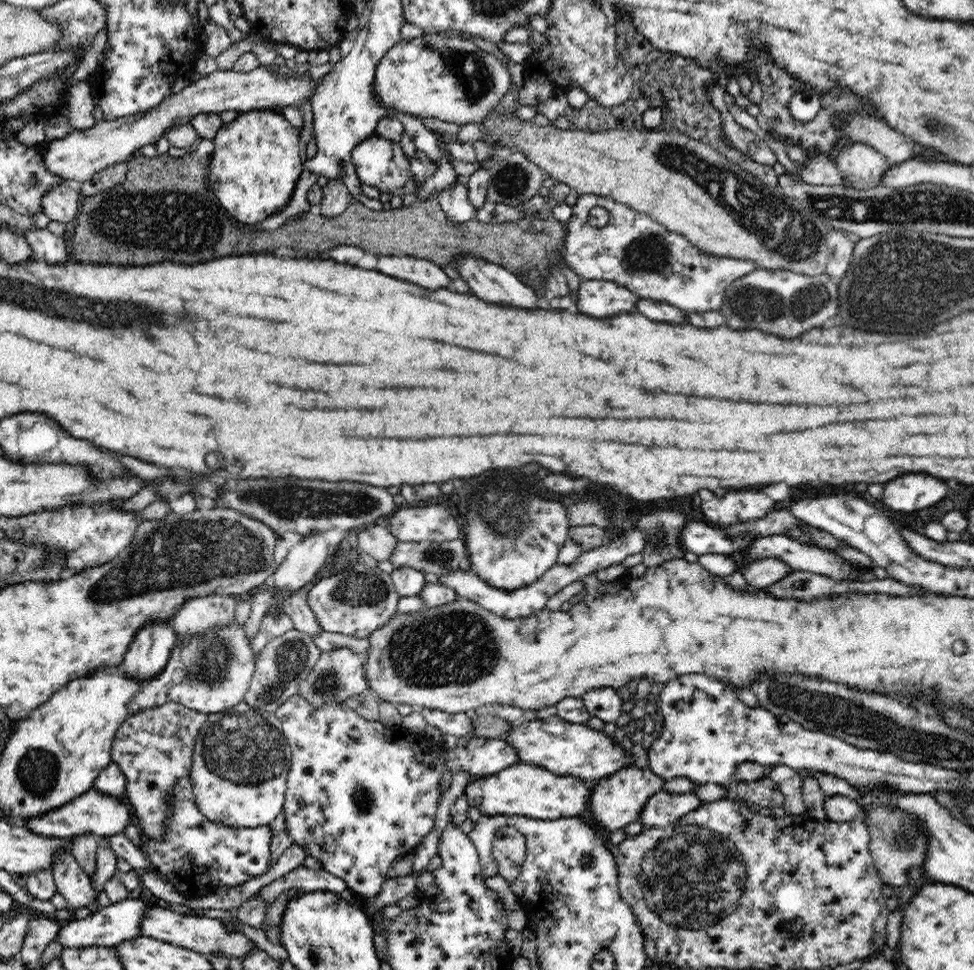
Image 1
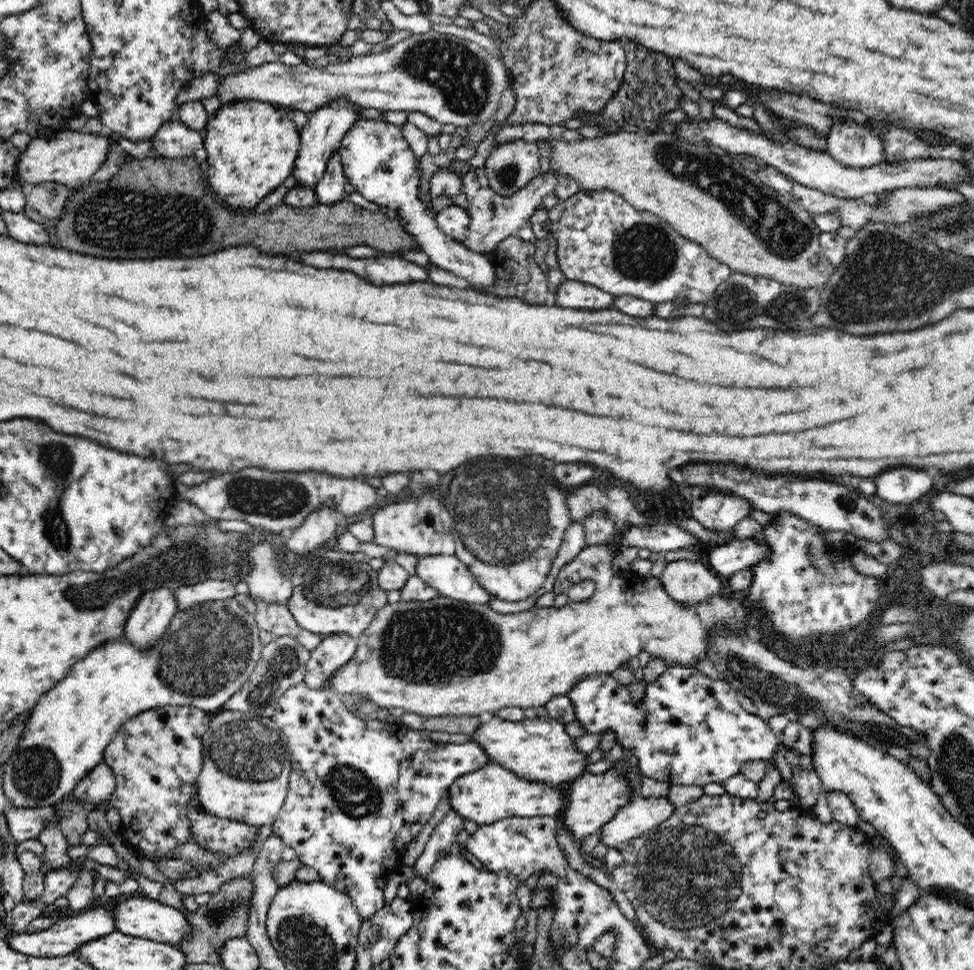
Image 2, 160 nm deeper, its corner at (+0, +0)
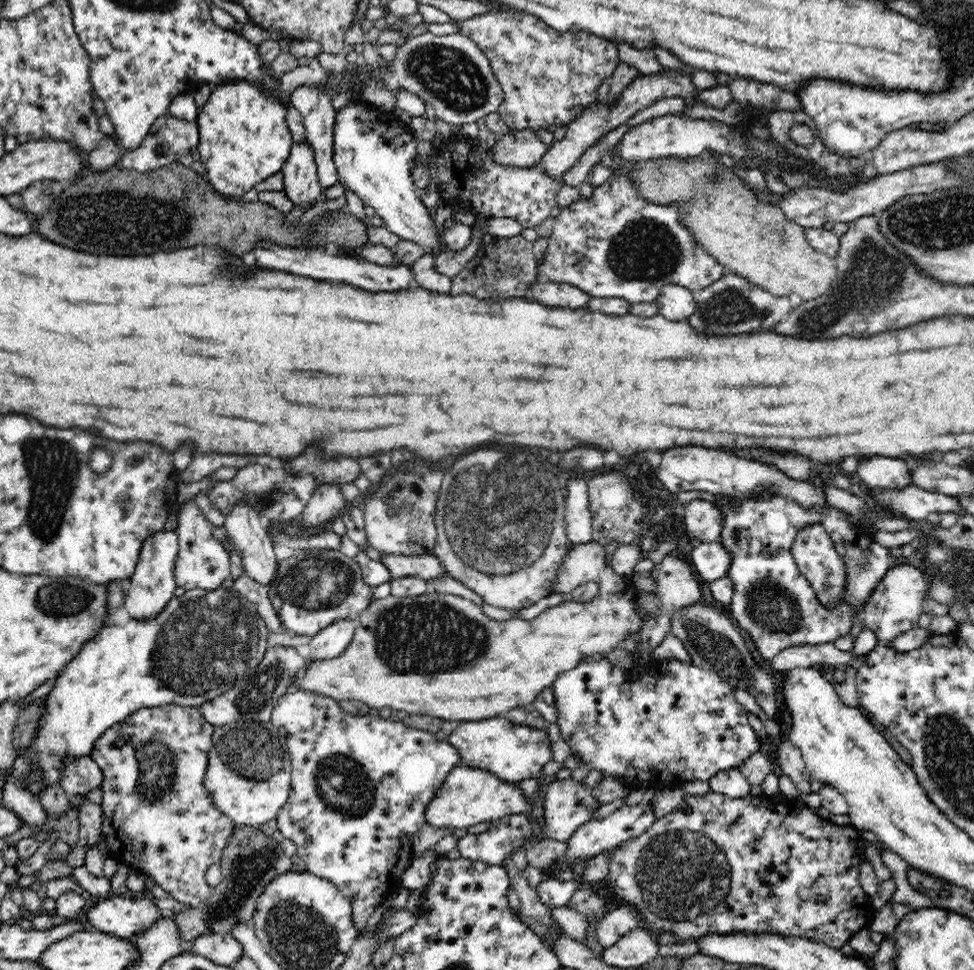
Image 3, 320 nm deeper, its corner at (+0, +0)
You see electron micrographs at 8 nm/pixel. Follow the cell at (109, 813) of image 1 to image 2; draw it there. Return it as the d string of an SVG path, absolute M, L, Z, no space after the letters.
M8 806L4 812L12 838L20 843L23 840L36 839L48 823L57 825L59 814L52 806L42 808L20 808Z

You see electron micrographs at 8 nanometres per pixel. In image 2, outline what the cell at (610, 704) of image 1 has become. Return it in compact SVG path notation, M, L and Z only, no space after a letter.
M670 666L666 672L662 672L657 680L649 682L646 686L646 694L644 694L643 699L640 702L633 702L632 696L626 685L619 684L613 677L612 674L590 674L582 677L576 684L574 688L568 692L566 696L572 701L572 707L574 707L574 716L576 722L580 723L580 726L584 728L586 734L606 734L608 730L614 732L617 743L622 746L623 750L632 750L632 754L636 756L637 767L641 771L641 775L653 778L658 782L668 782L670 784L688 784L688 786L701 786L702 788L710 782L714 784L722 784L727 778L736 776L740 774L741 767L750 761L766 761L773 758L774 752L778 748L782 750L793 750L794 752L799 752L799 754L811 754L813 753L813 736L812 731L808 727L800 724L799 722L791 722L783 730L780 736L776 736L772 729L768 726L768 721L762 720L757 714L750 714L738 702L737 692L732 689L726 681L713 680L708 676L702 674L696 670L696 668L685 668L684 666Z

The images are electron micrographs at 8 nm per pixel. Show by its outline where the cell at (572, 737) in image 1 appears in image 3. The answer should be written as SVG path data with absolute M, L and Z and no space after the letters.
M504 716L482 721L461 721L448 738L460 757L463 767L486 770L508 783L520 783L526 778L538 780L544 765L552 761L551 743L544 729L513 724Z

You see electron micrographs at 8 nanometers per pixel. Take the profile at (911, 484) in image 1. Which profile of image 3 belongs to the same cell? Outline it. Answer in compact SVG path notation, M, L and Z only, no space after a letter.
M872 456L858 462L857 475L861 487L901 489L914 485L908 466L898 458Z

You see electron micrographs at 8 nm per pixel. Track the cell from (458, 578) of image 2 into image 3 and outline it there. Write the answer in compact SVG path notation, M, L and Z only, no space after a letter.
M426 552L420 556L390 553L382 557L381 563L394 579L414 575L428 582L430 579L450 577L433 553Z

